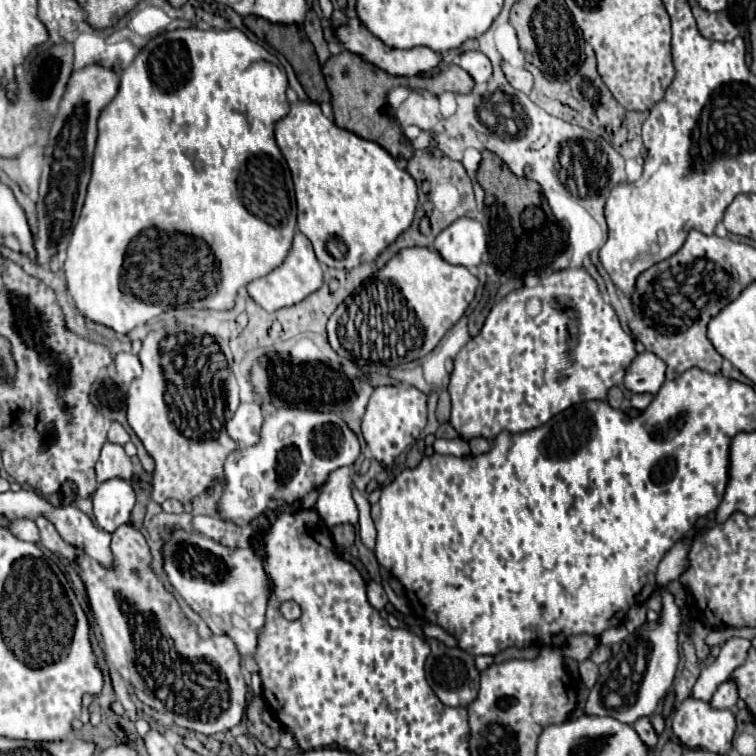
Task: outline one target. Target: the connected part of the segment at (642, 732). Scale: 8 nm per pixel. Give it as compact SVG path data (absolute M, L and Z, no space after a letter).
M642 717L640 721L636 721L636 723L634 723L634 731L636 731L638 737L644 741L644 745L646 745L650 751L654 751L654 747L656 747L656 733L654 733L654 729L652 729L652 725L650 725L650 719L648 719L648 717Z

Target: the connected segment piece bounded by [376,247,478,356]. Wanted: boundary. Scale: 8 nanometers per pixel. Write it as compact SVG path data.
M410 247L398 251L394 259L390 259L377 272L376 279L382 282L392 281L400 289L408 307L416 313L416 327L424 335L420 356L430 353L444 337L444 333L464 315L478 287L478 279L466 267L450 265L436 251L430 251L426 247Z

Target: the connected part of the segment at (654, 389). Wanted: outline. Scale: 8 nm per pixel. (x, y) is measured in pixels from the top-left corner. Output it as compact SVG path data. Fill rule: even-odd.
M650 351L640 353L632 365L628 365L624 375L624 387L632 393L650 393L656 395L664 383L666 363Z

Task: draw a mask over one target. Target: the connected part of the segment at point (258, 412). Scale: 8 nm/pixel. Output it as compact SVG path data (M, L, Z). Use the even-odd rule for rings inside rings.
M242 403L234 417L226 423L228 435L238 445L254 445L262 427L262 409L256 403Z

